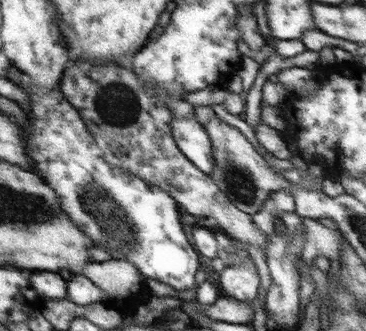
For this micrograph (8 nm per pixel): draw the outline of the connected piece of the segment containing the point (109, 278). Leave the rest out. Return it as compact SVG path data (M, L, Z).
M125 260L87 264L82 272L103 291L104 298L101 303L113 310L121 309L126 313L130 312L135 304L119 298L130 298L141 289L147 290L147 277L144 277L133 263Z

